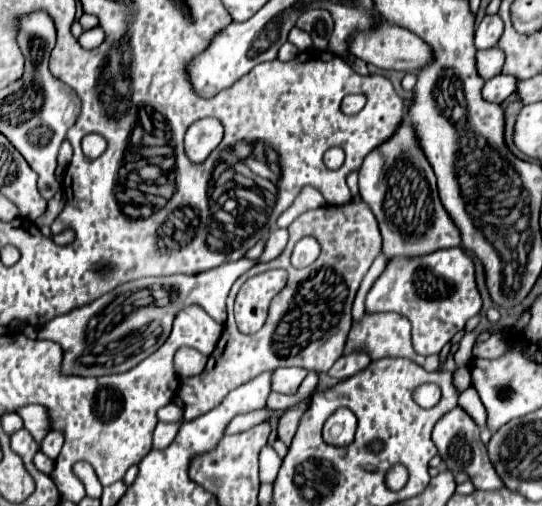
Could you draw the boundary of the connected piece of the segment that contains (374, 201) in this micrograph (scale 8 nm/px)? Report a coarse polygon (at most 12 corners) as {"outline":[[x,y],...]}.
{"outline":[[405,120],[359,170],[383,252],[459,246]]}

